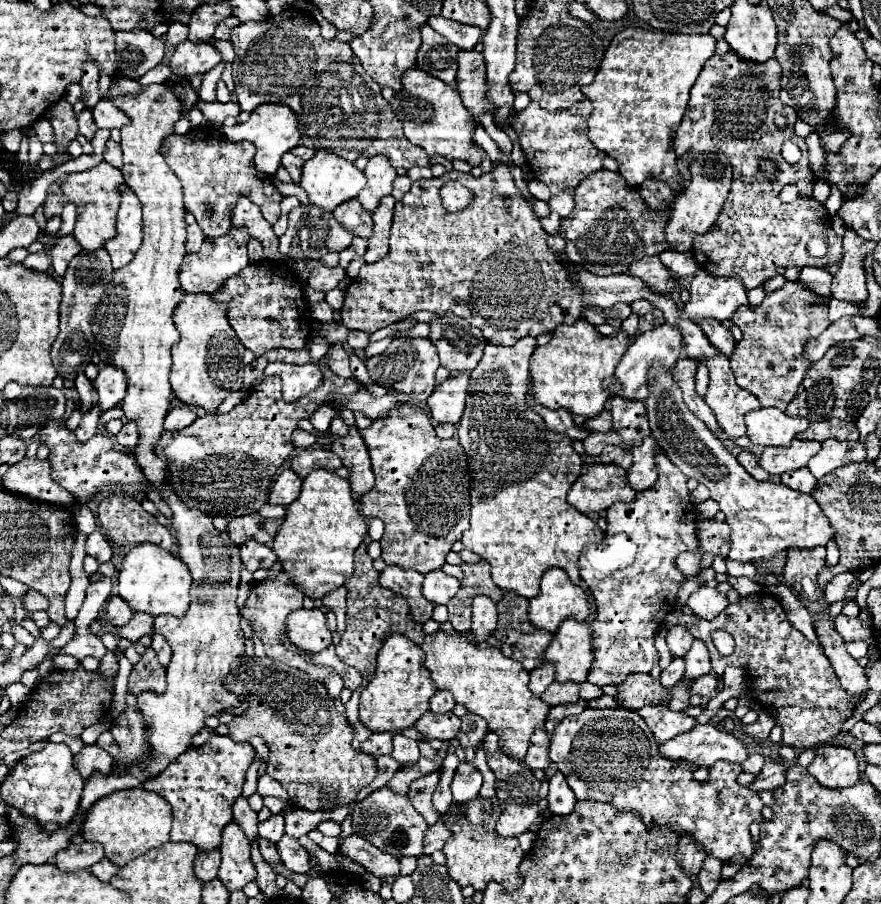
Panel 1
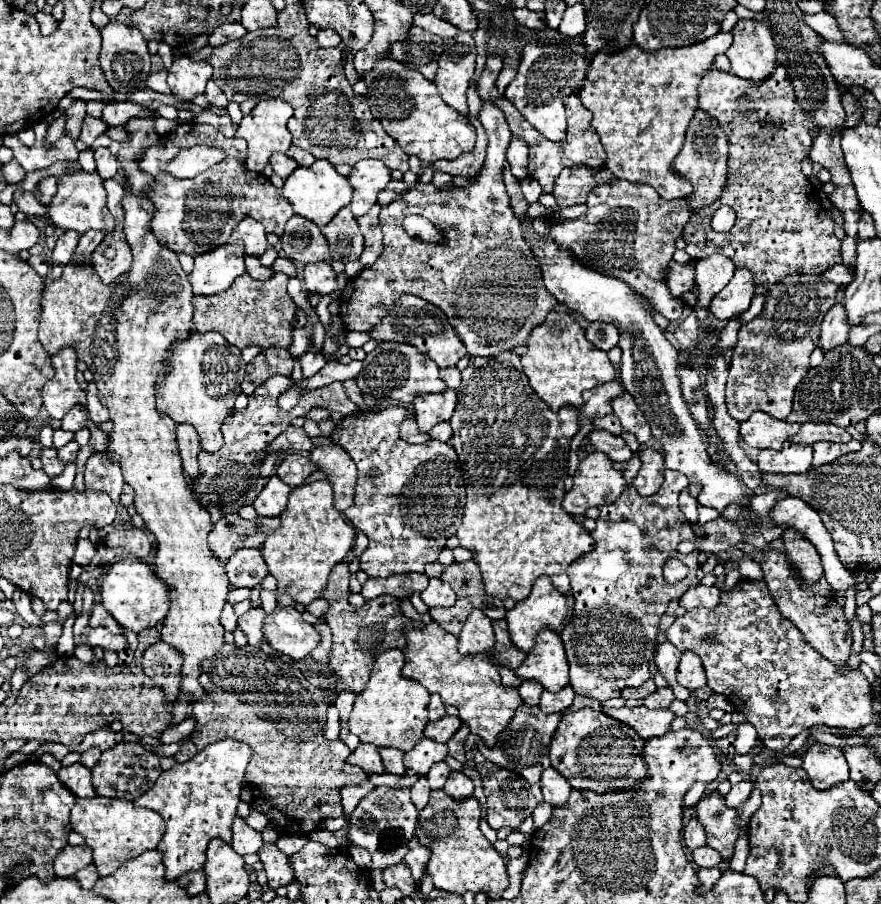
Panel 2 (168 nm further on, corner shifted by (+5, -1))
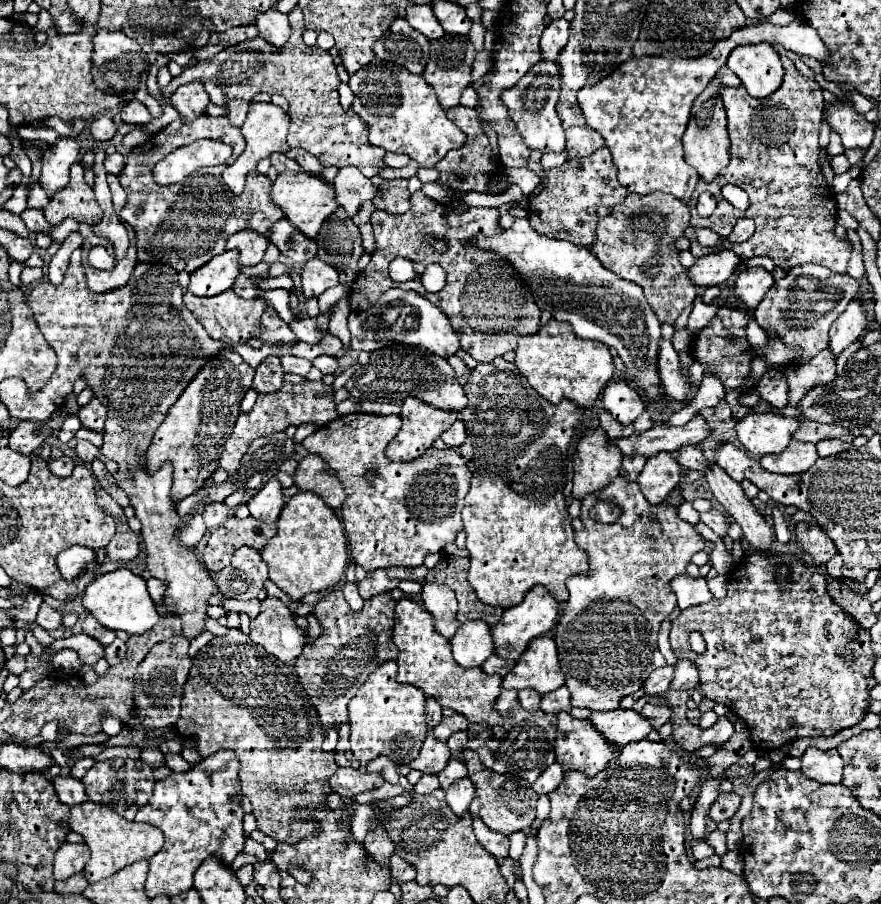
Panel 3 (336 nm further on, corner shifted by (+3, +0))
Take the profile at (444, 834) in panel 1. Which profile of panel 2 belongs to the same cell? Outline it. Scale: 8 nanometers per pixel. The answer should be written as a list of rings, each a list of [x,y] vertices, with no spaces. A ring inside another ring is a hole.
[[[416,838],[410,840],[410,846],[408,846],[408,854],[404,856],[404,864],[408,864],[408,868],[412,870],[412,878],[418,882],[418,878],[422,878],[424,874],[424,868],[426,868],[426,862],[430,858],[430,850],[420,846]]]

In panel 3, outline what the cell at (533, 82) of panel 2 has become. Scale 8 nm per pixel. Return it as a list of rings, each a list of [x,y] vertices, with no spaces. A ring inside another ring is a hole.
[[[538,61],[536,65],[532,65],[532,69],[526,73],[524,79],[520,79],[512,89],[506,89],[500,95],[530,149],[540,149],[544,153],[564,151],[566,145],[564,127],[554,109],[558,103],[558,95],[560,95],[560,65],[556,61]]]

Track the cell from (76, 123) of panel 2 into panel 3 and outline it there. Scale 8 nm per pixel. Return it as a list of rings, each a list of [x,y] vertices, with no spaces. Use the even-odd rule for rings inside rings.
[[[80,135],[58,137],[58,141],[48,147],[48,153],[42,157],[42,175],[40,185],[52,197],[52,193],[64,185],[68,185],[70,165],[78,161],[80,155]]]

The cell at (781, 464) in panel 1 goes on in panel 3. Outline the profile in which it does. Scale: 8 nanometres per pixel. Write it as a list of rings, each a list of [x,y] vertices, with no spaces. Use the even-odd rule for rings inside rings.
[[[790,441],[784,453],[780,455],[764,455],[760,459],[760,465],[770,473],[782,473],[782,475],[794,475],[808,471],[818,459],[816,445],[814,443],[802,443],[802,441]]]

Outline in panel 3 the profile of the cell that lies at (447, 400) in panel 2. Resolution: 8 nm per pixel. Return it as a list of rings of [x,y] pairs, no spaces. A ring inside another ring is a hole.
[[[408,397],[402,401],[400,417],[402,429],[390,441],[386,453],[392,461],[412,461],[432,447],[434,439],[438,439],[440,433],[458,419],[458,411],[438,409],[426,405],[418,397]]]

